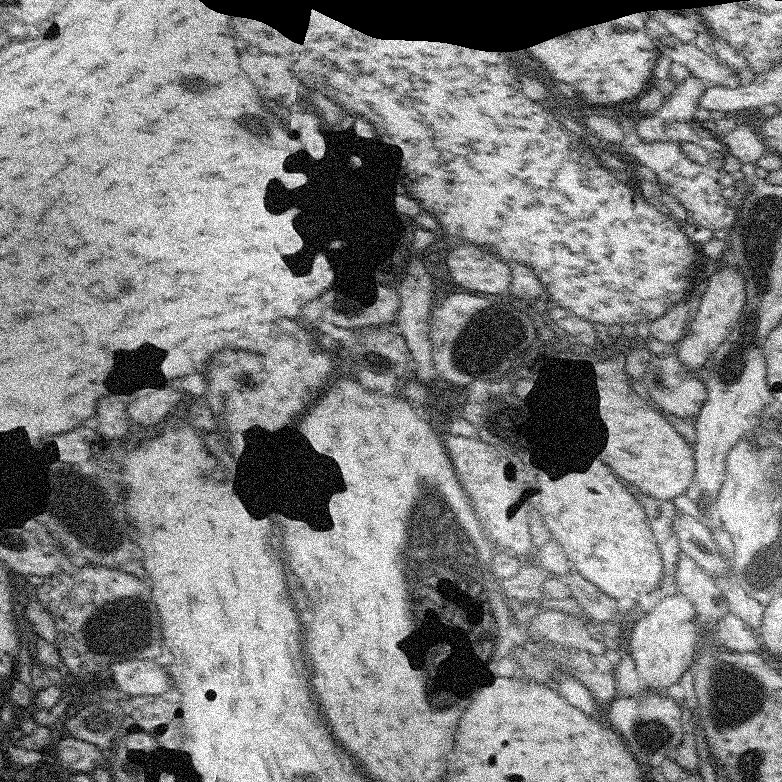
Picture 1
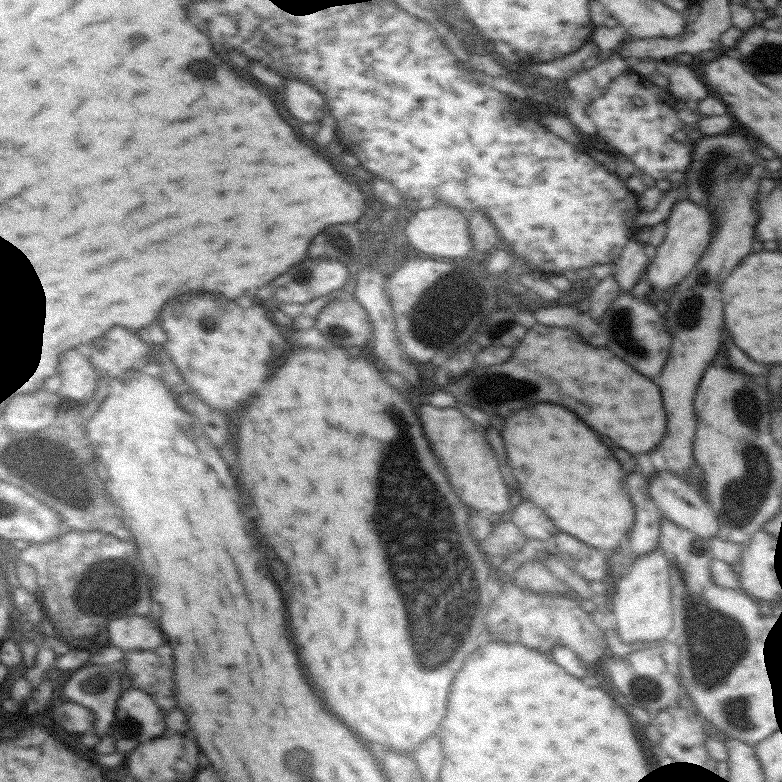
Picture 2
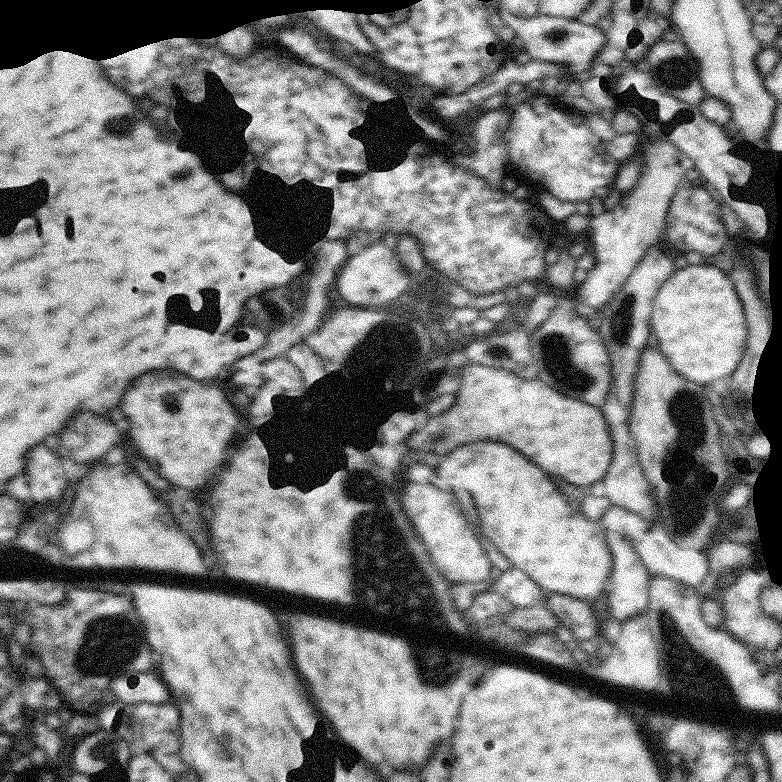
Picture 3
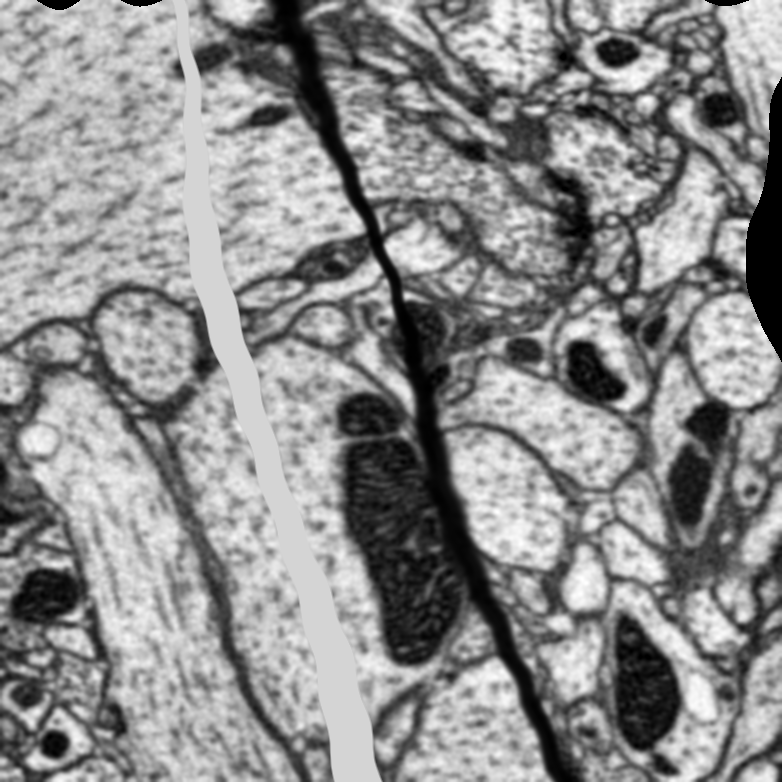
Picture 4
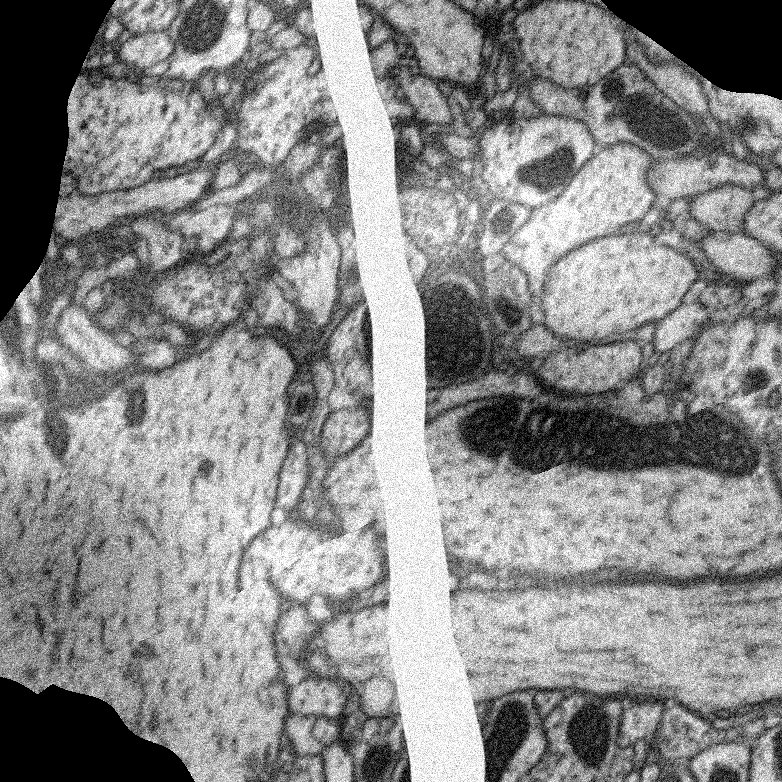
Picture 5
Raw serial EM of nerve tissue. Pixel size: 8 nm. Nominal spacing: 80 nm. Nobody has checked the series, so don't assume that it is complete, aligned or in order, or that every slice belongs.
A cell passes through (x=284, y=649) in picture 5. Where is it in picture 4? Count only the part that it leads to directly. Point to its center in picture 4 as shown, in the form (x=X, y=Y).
(x=65, y=345)

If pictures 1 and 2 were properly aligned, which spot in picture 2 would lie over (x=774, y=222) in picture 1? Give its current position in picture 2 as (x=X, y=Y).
(x=724, y=163)

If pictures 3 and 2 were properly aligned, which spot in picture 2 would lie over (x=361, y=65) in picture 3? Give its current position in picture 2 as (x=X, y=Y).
(x=450, y=27)

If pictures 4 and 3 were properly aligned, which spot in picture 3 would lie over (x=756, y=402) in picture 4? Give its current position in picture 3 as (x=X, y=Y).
(x=724, y=376)

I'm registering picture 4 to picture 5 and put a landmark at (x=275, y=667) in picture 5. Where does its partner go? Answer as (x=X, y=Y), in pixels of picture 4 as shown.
(x=13, y=329)

